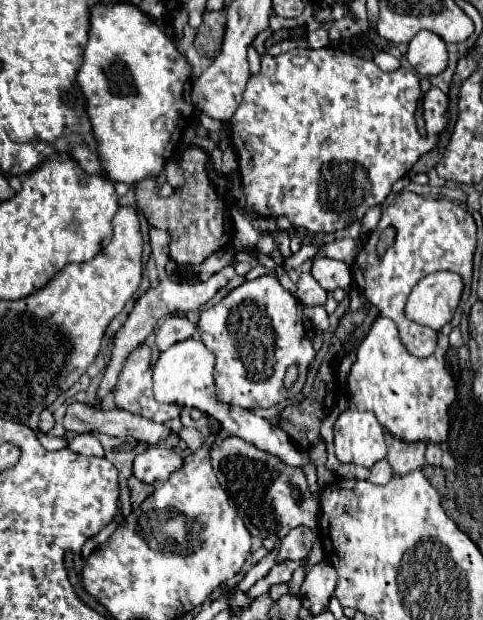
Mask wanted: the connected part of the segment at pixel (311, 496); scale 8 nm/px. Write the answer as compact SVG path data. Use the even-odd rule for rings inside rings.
M224 437L220 443L214 443L210 447L210 459L212 465L218 465L220 483L254 537L284 539L294 527L308 527L316 531L320 503L318 495L308 489L302 467L286 465L276 455L262 451L240 437ZM280 515L284 515L284 521Z

